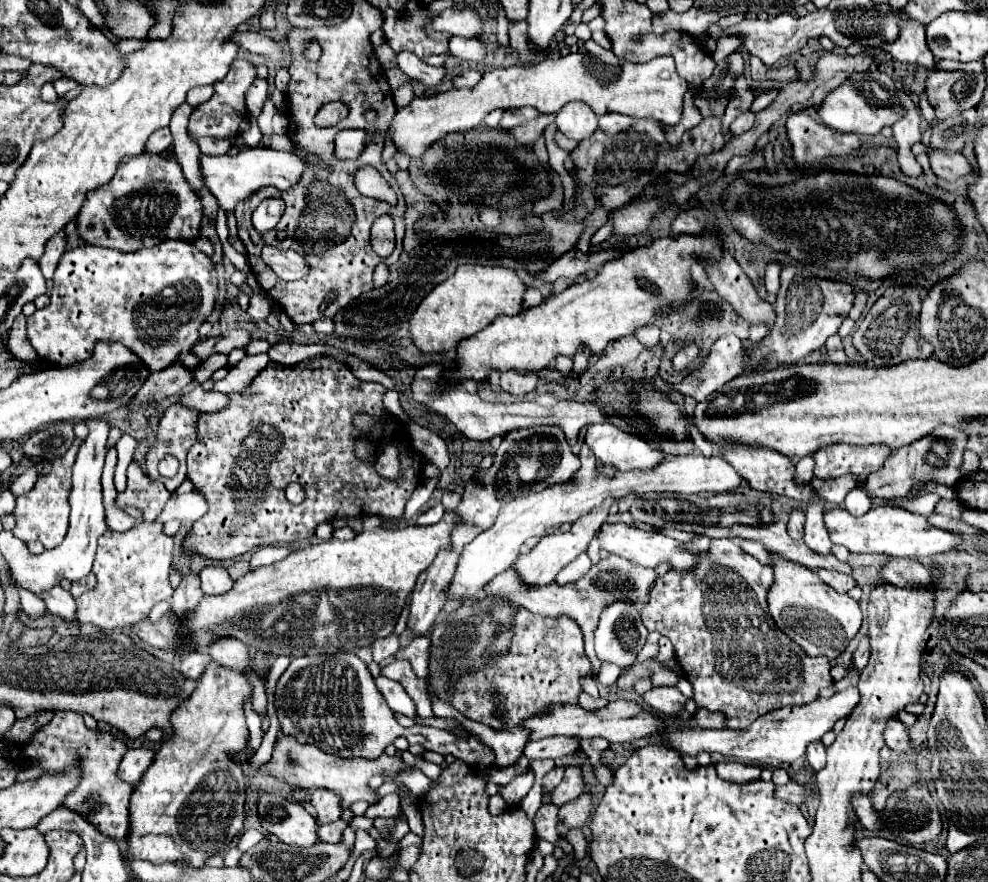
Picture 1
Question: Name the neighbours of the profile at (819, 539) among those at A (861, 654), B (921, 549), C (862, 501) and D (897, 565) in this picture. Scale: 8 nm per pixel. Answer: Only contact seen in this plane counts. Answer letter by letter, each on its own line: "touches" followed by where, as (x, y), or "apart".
A: apart
B: touches (826, 528)
C: apart
D: apart

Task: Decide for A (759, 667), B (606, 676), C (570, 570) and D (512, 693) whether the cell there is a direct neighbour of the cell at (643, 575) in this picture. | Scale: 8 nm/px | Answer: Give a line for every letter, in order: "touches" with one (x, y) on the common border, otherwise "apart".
A: touches (650, 592)
B: touches (596, 678)
C: touches (575, 581)
D: touches (580, 631)

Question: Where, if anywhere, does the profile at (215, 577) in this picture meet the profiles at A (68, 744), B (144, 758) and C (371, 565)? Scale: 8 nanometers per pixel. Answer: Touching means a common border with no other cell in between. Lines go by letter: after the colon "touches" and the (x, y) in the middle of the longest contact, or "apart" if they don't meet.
A: apart
B: apart
C: touches (221, 593)

